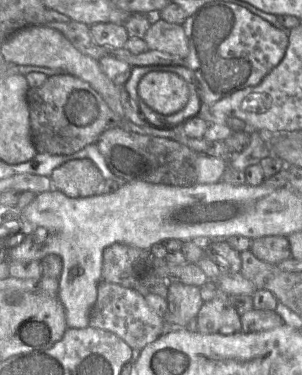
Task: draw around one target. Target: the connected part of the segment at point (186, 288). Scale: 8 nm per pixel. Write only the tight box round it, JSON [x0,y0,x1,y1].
[165,282,204,327]

